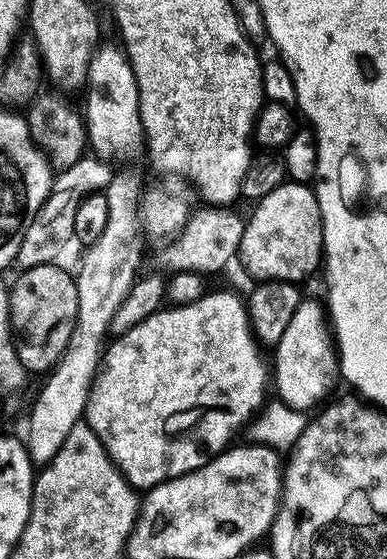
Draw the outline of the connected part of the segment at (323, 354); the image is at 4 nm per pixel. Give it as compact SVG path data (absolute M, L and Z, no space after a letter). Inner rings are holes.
M301 300L286 335L282 335L276 353L276 389L279 400L285 401L291 409L308 411L311 405L319 406L324 396L335 387L340 371L338 346L330 328L329 318L323 304Z

